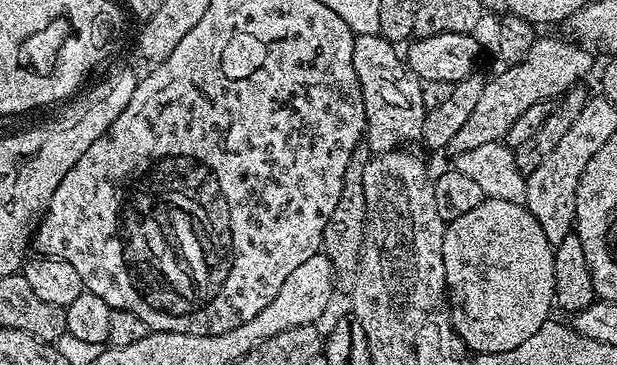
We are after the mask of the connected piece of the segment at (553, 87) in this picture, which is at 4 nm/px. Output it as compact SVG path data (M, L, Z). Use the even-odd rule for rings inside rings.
M538 35L519 64L502 67L503 70L498 76L490 75L486 79L483 94L479 94L479 103L476 104L475 111L455 134L455 138L451 138L448 151L454 157L475 150L475 146L487 146L487 142L504 141L515 118L519 118L523 110L552 101L552 96L560 97L581 81L579 79L593 64L594 53L588 47L562 36Z

